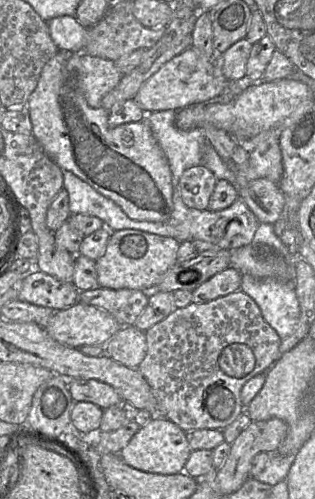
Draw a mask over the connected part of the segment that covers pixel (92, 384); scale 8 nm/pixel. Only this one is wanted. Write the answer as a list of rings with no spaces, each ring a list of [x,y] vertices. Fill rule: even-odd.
[[[67,379],[68,390],[75,402],[91,402],[101,409],[121,406],[124,402],[118,392],[109,384],[96,379]]]

